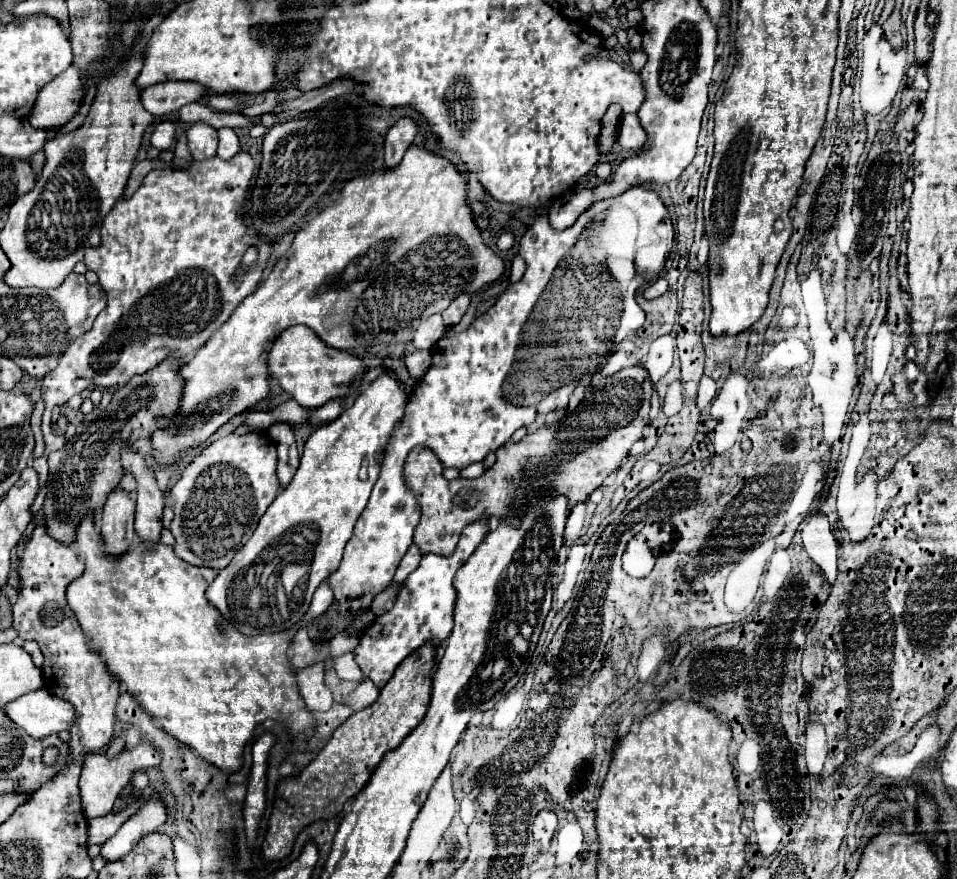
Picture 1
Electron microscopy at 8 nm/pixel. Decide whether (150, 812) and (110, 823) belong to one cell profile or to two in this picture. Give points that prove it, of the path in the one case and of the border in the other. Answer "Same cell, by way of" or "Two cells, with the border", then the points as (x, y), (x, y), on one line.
Two cells, with the border (102, 846), (107, 839), (111, 839), (115, 835), (127, 819), (130, 819), (137, 813), (147, 800), (147, 797)

